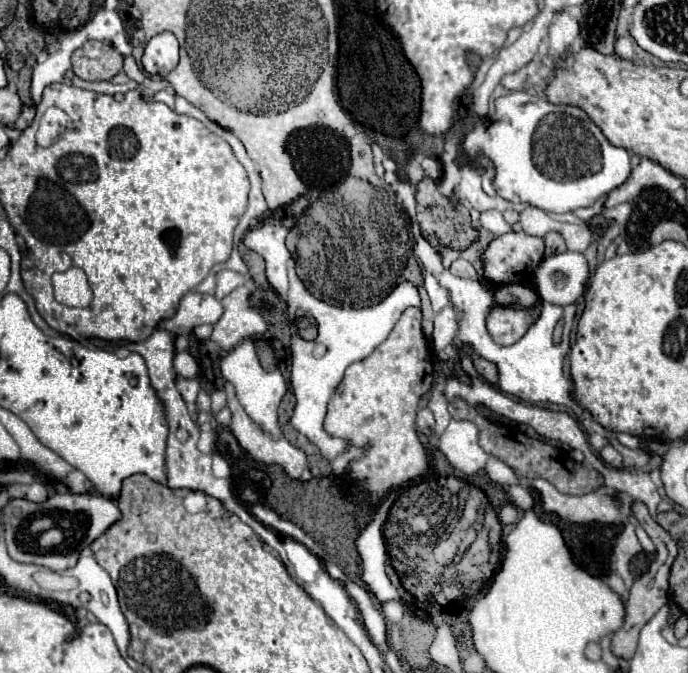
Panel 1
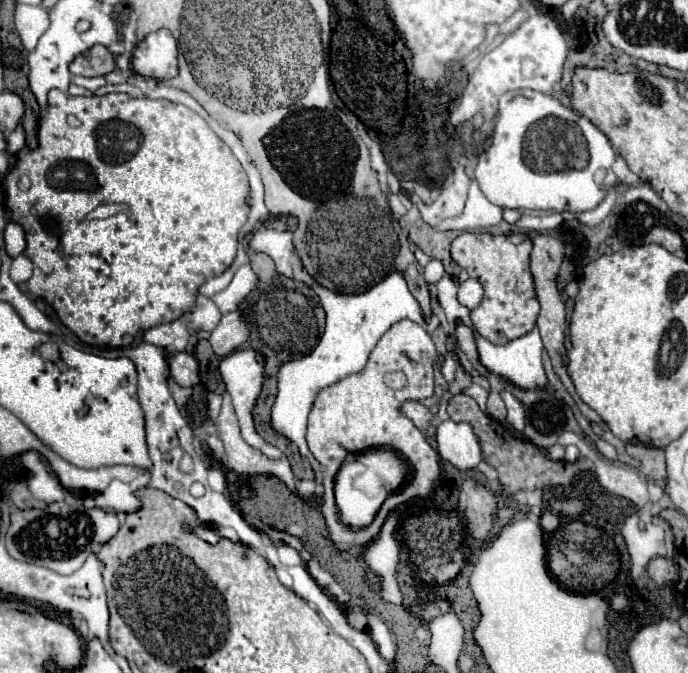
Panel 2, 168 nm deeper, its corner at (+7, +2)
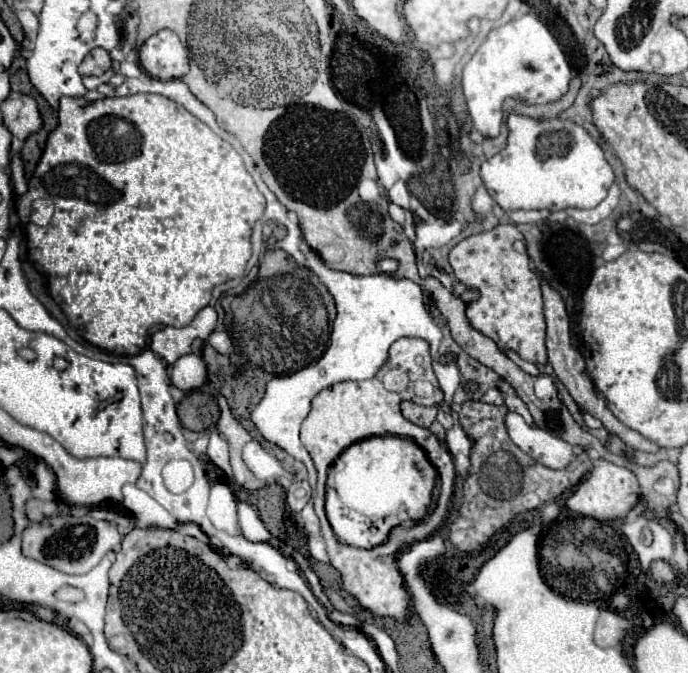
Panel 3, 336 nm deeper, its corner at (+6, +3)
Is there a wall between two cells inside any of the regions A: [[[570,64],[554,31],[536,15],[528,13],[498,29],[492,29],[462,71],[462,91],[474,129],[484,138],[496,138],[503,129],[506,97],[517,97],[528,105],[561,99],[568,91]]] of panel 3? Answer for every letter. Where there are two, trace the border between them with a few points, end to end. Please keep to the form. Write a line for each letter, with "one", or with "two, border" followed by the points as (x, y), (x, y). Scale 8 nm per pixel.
A: one

